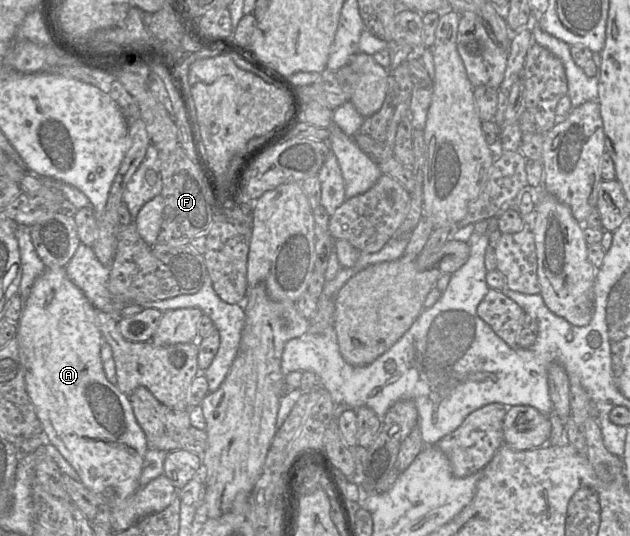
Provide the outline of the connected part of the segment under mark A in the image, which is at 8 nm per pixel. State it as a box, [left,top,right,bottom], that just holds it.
[16,267,148,509]

